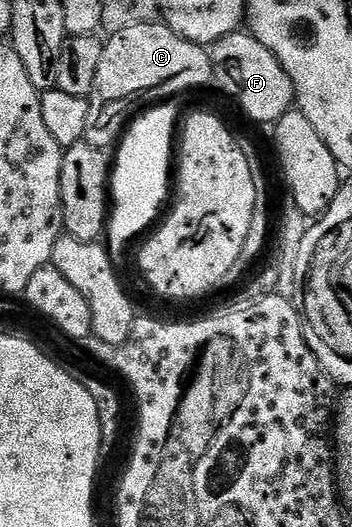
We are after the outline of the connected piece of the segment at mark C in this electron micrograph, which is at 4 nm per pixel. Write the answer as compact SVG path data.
M162 21L121 28L121 32L110 35L103 43L97 80L93 80L93 92L87 99L89 117L85 119L83 141L98 150L114 147L140 112L168 101L175 96L171 94L183 94L194 86L210 87L214 76L210 53L185 40Z

